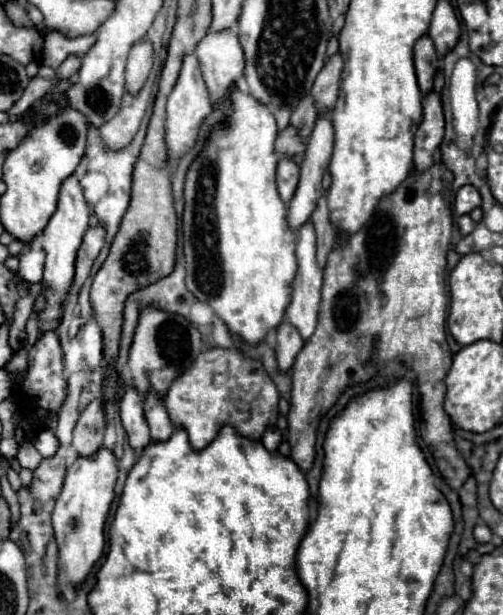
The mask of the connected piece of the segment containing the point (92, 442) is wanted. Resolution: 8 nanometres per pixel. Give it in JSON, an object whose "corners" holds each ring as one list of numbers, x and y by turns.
{"corners":[[96,397,80,415,74,429,74,451,78,455,94,455,102,447,106,421,104,421,104,399]]}

